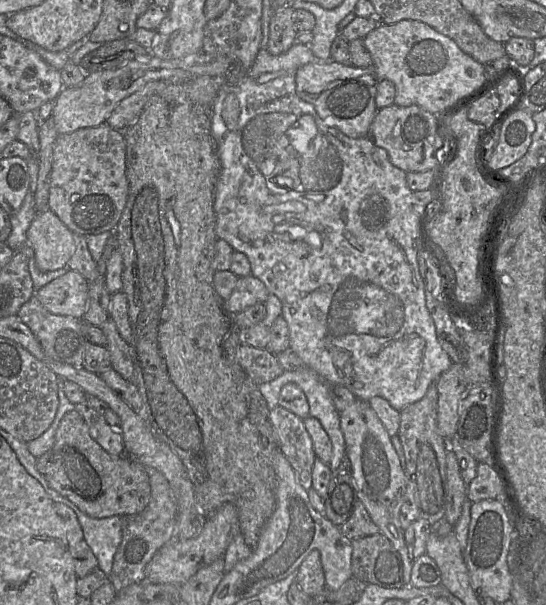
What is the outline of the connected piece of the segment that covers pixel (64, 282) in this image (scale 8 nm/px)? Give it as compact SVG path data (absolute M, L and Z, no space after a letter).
M67 271L36 290L36 296L50 313L81 320L88 305L89 282L78 272Z

